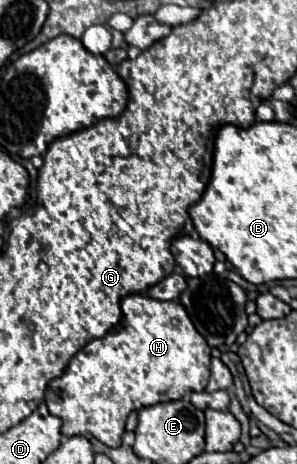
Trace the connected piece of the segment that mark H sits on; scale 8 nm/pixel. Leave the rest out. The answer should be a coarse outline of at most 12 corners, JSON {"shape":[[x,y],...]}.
{"shape":[[127,295],[45,403],[119,447],[131,411],[203,391],[211,347],[177,301]]}

